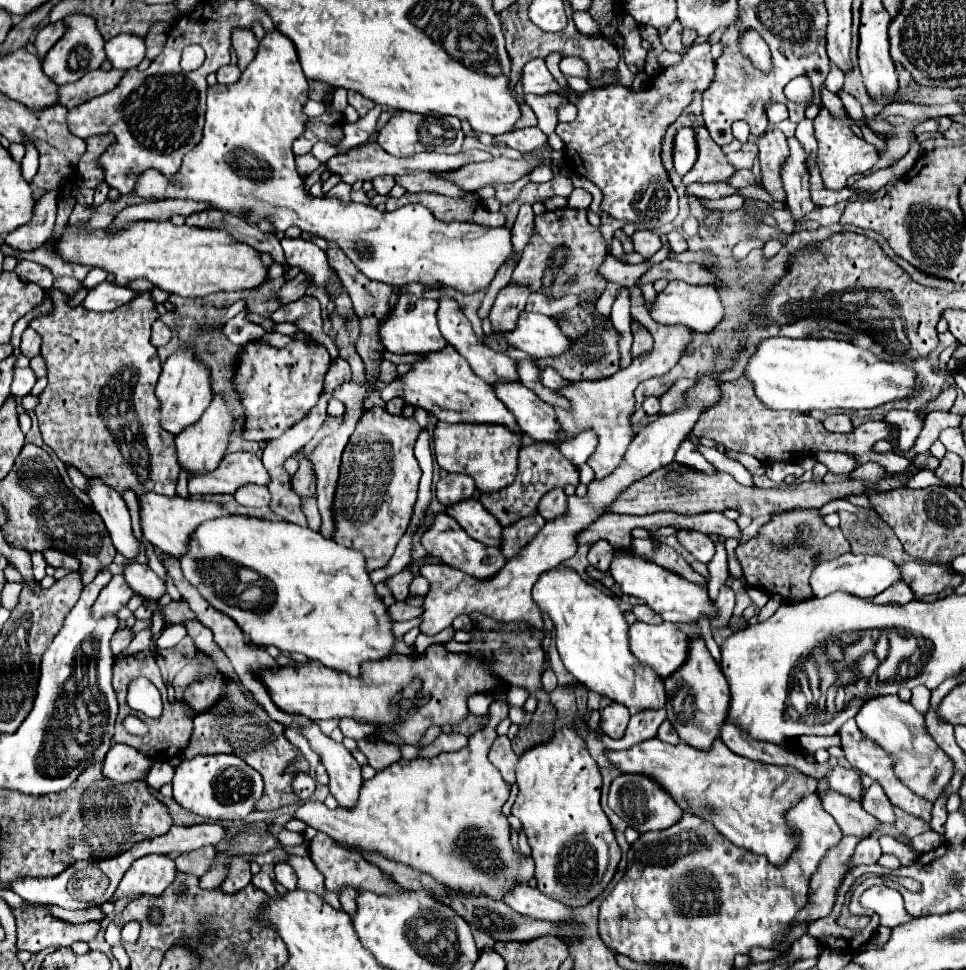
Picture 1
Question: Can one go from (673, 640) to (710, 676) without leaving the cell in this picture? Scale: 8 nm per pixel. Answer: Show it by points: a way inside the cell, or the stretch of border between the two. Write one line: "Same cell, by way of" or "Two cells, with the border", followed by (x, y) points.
Two cells, with the border (664, 679), (672, 676), (676, 669), (681, 668), (687, 661), (691, 638)

